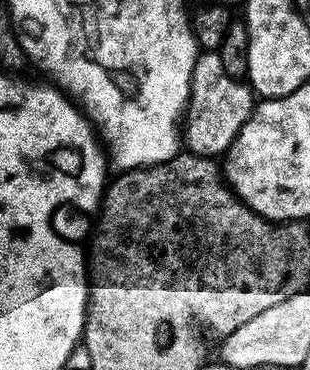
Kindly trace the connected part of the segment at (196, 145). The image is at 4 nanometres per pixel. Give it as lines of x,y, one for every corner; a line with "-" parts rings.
217,51
199,52
192,71
190,101
186,104
184,120
180,125
180,137
185,148
205,157
221,158
238,137
240,127
248,123
255,104
256,97
249,84
224,71
224,63
220,63

